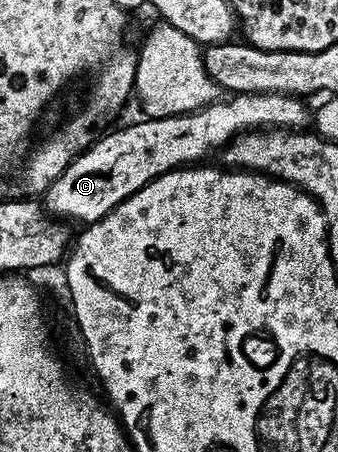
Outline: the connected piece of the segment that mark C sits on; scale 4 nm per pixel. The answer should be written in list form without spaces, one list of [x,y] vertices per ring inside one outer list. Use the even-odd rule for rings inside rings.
[[[243,93],[233,94],[226,98],[220,98],[213,104],[205,105],[194,112],[183,113],[180,116],[159,117],[155,119],[141,118],[138,124],[129,124],[118,132],[106,131],[98,135],[97,139],[79,153],[69,163],[67,170],[51,182],[51,186],[43,193],[43,207],[48,215],[54,218],[64,218],[66,221],[82,220],[82,225],[88,226],[97,220],[101,220],[115,206],[122,204],[131,194],[135,194],[147,182],[151,182],[157,176],[165,172],[172,172],[182,166],[193,166],[204,156],[209,156],[213,151],[224,149],[229,141],[236,138],[240,132],[254,130],[268,130],[270,128],[287,128],[301,130],[310,123],[311,112],[305,109],[306,101],[296,96],[284,96],[282,93]]]

